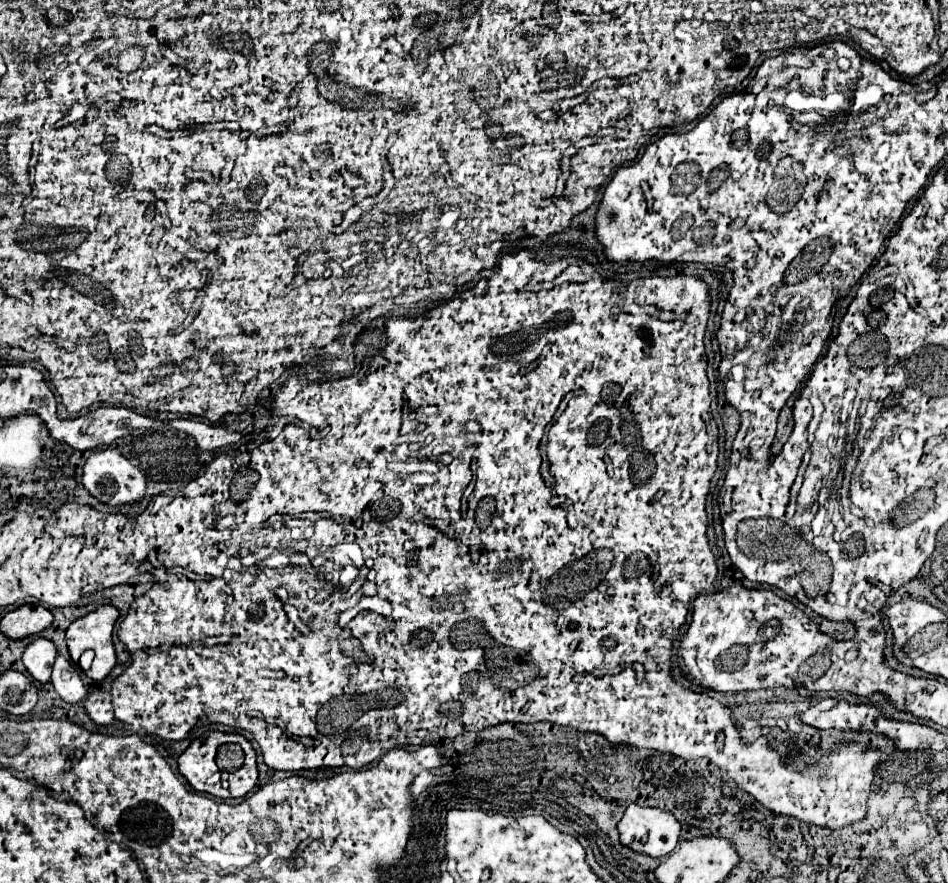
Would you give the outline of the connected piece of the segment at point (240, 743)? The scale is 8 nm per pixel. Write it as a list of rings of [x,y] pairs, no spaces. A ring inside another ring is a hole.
[[[211,731],[211,733],[207,733],[207,737],[191,741],[191,745],[179,757],[179,773],[191,783],[191,787],[195,791],[209,793],[209,795],[219,797],[219,799],[245,797],[257,785],[257,777],[259,777],[257,763],[255,763],[255,749],[251,747],[251,743],[243,735],[221,733],[221,731]],[[221,745],[225,745],[225,755],[231,755],[233,751],[243,753],[243,767],[239,767],[237,771],[221,771],[217,767],[217,761],[215,761]]]

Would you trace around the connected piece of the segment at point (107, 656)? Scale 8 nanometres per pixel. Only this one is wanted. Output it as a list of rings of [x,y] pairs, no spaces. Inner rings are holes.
[[[103,605],[89,615],[73,621],[67,629],[67,647],[73,663],[79,661],[85,649],[95,651],[95,661],[85,675],[93,681],[103,681],[117,663],[117,653],[113,647],[113,625],[119,611],[113,605]]]

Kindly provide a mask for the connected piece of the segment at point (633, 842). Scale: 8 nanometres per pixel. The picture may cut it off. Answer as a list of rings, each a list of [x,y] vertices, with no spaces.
[[[635,803],[619,821],[621,845],[649,857],[669,855],[679,843],[679,831],[681,823],[671,813]]]

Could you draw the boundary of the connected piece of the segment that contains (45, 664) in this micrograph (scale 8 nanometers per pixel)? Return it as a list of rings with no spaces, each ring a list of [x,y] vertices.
[[[39,637],[31,645],[27,645],[27,649],[23,653],[23,665],[35,681],[49,683],[55,657],[57,657],[55,645],[49,639]]]

